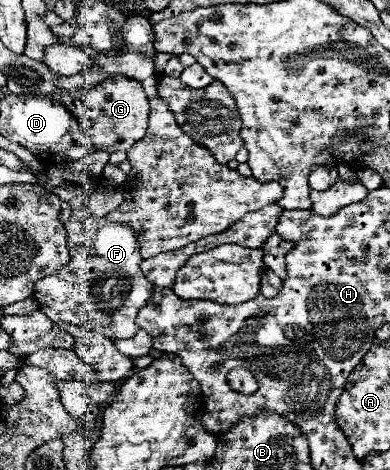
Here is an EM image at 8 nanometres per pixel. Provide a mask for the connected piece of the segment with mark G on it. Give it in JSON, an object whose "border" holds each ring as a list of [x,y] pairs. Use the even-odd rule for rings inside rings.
{"border":[[[111,76],[103,80],[99,86],[91,88],[83,98],[89,118],[93,120],[93,128],[89,130],[93,144],[103,152],[127,152],[145,136],[147,116],[149,116],[149,100],[141,88],[141,84],[127,76]]]}

